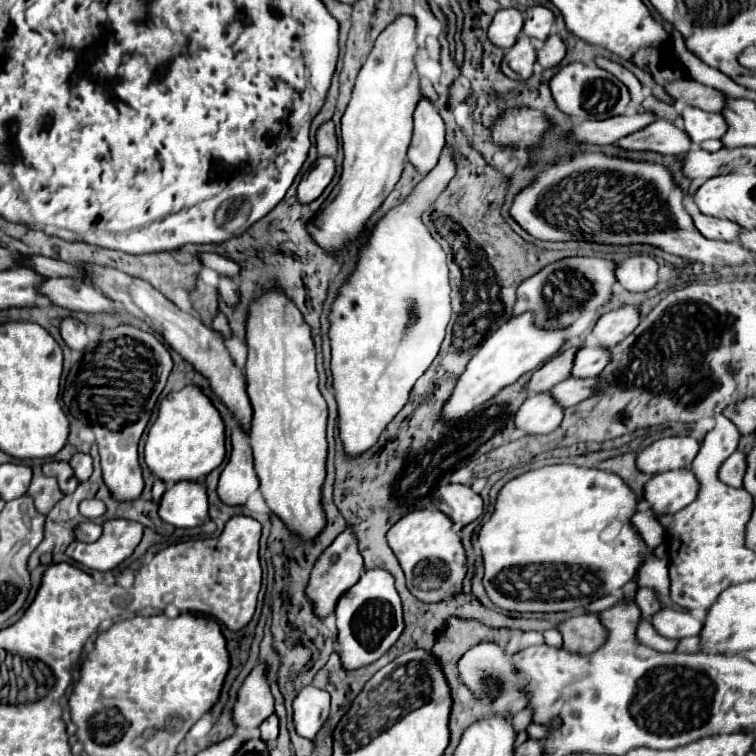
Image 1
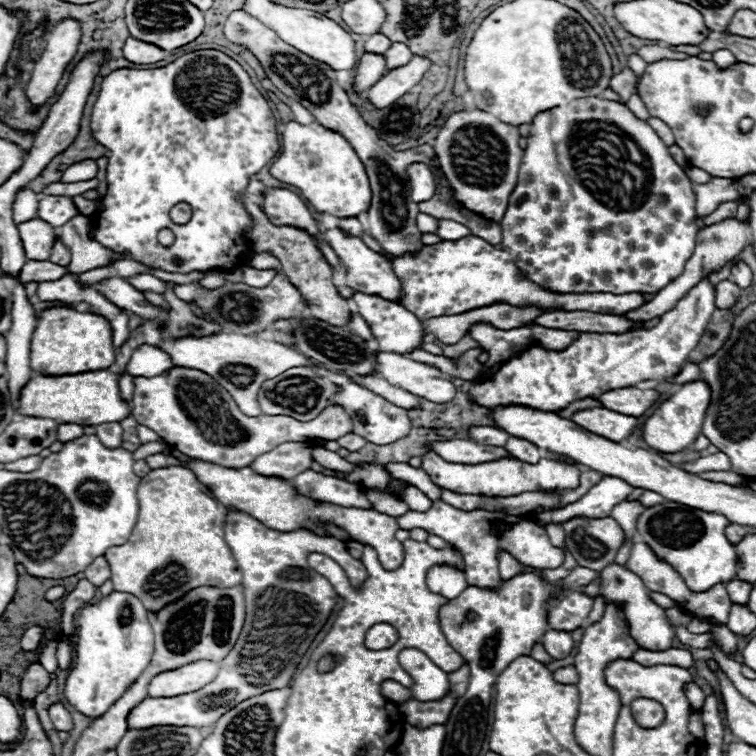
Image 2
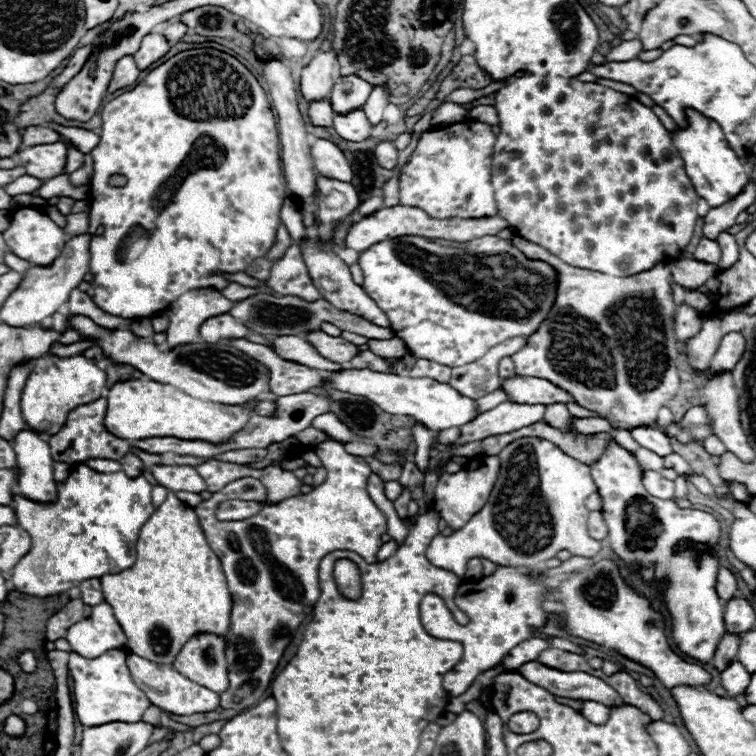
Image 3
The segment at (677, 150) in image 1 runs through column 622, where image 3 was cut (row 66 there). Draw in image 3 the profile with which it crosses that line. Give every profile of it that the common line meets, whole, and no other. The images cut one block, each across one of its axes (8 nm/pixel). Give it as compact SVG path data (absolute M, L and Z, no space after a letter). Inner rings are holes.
M148 34L142 38L138 52L134 52L134 60L140 66L140 70L146 70L150 64L160 60L170 50L168 40L162 34Z

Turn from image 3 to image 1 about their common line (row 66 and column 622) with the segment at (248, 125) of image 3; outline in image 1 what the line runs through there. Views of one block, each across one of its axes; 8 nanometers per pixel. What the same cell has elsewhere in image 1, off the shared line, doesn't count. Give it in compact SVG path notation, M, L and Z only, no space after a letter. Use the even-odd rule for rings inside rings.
M578 152L572 158L560 158L556 164L548 166L542 174L538 174L532 180L532 184L522 188L522 192L514 196L514 202L510 206L510 216L530 236L542 242L578 240L578 242L596 242L596 244L608 244L608 246L650 244L678 258L684 258L690 262L702 262L710 266L726 266L726 264L734 266L750 258L750 252L736 242L704 238L696 230L690 214L686 212L682 198L684 194L680 186L674 184L672 172L662 164L608 156L604 152Z

